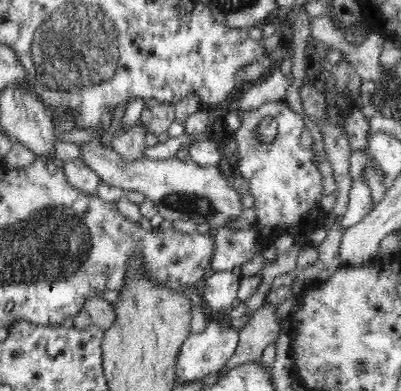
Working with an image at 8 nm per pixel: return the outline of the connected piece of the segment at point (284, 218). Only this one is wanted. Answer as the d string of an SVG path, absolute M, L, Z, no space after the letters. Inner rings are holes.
M281 100L265 102L255 109L241 113L241 125L234 130L236 153L238 153L237 174L248 181L254 195L254 207L258 213L258 225L254 227L257 243L261 249L272 244L272 233L282 235L296 231L298 223L316 223L316 217L322 215L318 201L322 199L322 175L318 165L312 161L312 137L304 127L303 116ZM266 115L272 115L277 121L276 139L267 144L254 140L256 127Z

